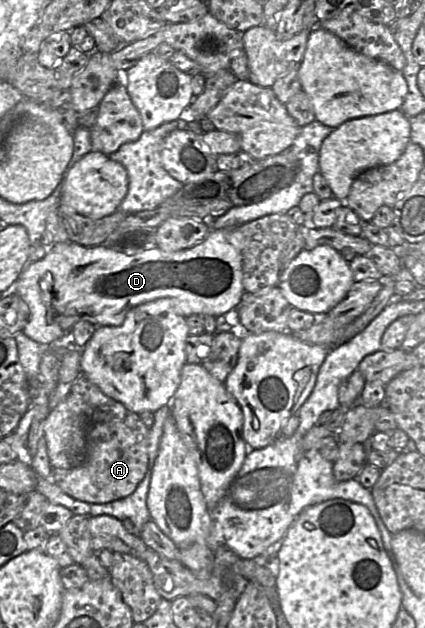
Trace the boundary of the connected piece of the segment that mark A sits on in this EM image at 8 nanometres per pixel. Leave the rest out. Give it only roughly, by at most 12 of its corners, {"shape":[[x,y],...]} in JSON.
{"shape":[[84,375],[84,459],[52,469],[68,496],[105,504],[148,469],[148,427]]}

